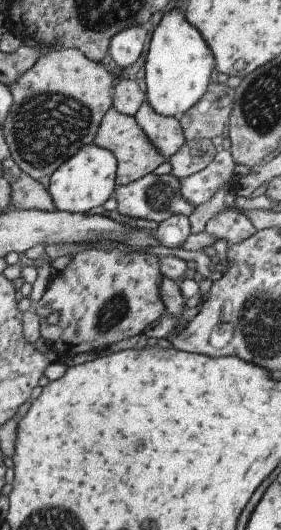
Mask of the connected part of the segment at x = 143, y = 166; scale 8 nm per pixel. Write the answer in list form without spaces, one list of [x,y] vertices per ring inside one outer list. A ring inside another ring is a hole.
[[[112,106],[102,116],[96,135],[92,141],[97,146],[107,149],[116,160],[115,183],[122,185],[133,182],[143,175],[154,171],[160,163],[166,161],[155,145],[147,138],[134,116],[118,113]]]

